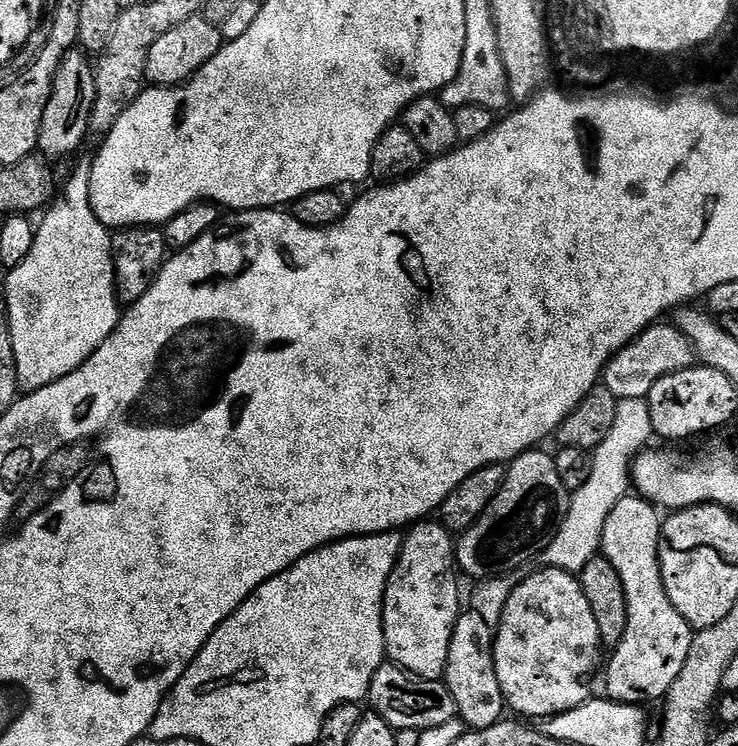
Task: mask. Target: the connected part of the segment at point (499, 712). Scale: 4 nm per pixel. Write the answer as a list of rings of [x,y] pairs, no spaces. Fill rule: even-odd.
[[[471,610],[461,611],[454,626],[454,638],[450,638],[450,658],[446,658],[443,681],[450,694],[454,694],[457,717],[472,730],[499,724],[506,716],[502,686],[498,686],[494,670],[495,641],[494,627],[481,615]]]

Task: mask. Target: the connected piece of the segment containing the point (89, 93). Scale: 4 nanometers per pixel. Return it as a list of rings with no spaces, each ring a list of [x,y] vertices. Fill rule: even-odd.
[[[83,50],[70,51],[66,54],[66,58],[54,78],[50,102],[46,102],[46,114],[42,114],[42,126],[38,130],[37,149],[41,153],[44,151],[43,155],[49,161],[74,155],[83,146],[84,139],[89,139],[88,123],[95,106],[96,73],[93,61],[90,59],[89,53]]]

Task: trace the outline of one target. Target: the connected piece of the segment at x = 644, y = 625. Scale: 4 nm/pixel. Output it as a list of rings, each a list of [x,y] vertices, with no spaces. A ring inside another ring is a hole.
[[[627,494],[610,511],[602,531],[600,552],[618,570],[628,607],[626,634],[608,664],[606,696],[620,704],[648,706],[651,700],[663,701],[690,654],[692,627],[674,610],[660,573],[661,523],[656,505],[639,494]]]

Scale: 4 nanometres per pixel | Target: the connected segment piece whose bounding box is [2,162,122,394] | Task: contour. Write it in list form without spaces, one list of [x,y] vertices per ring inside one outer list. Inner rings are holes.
[[[91,163],[77,166],[68,185],[65,188],[63,185],[64,200],[57,199],[43,213],[44,221],[39,221],[30,254],[7,273],[2,298],[8,307],[8,325],[14,342],[16,382],[24,394],[42,390],[42,386],[50,386],[50,382],[58,382],[58,378],[66,378],[66,374],[78,370],[78,366],[82,366],[82,362],[91,358],[94,350],[110,338],[122,315],[122,305],[116,298],[112,238],[109,229],[94,214],[88,197],[91,173]]]

